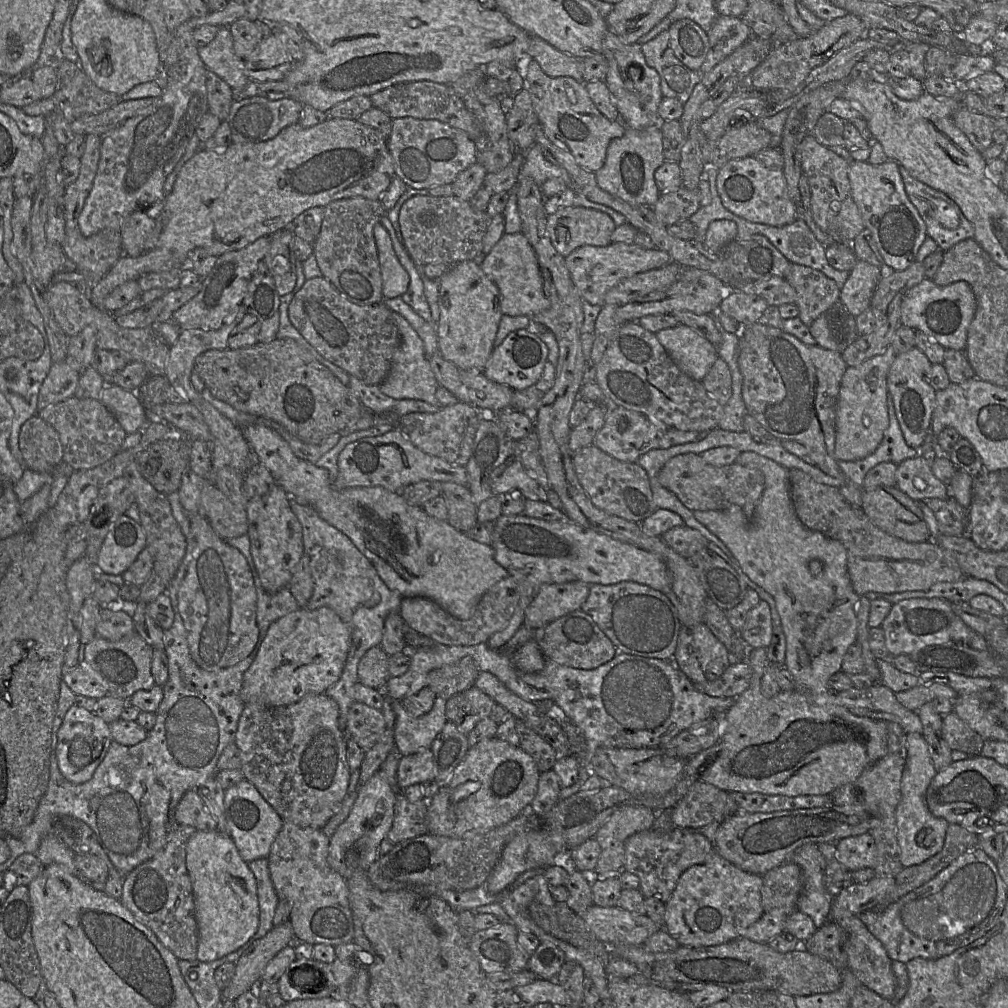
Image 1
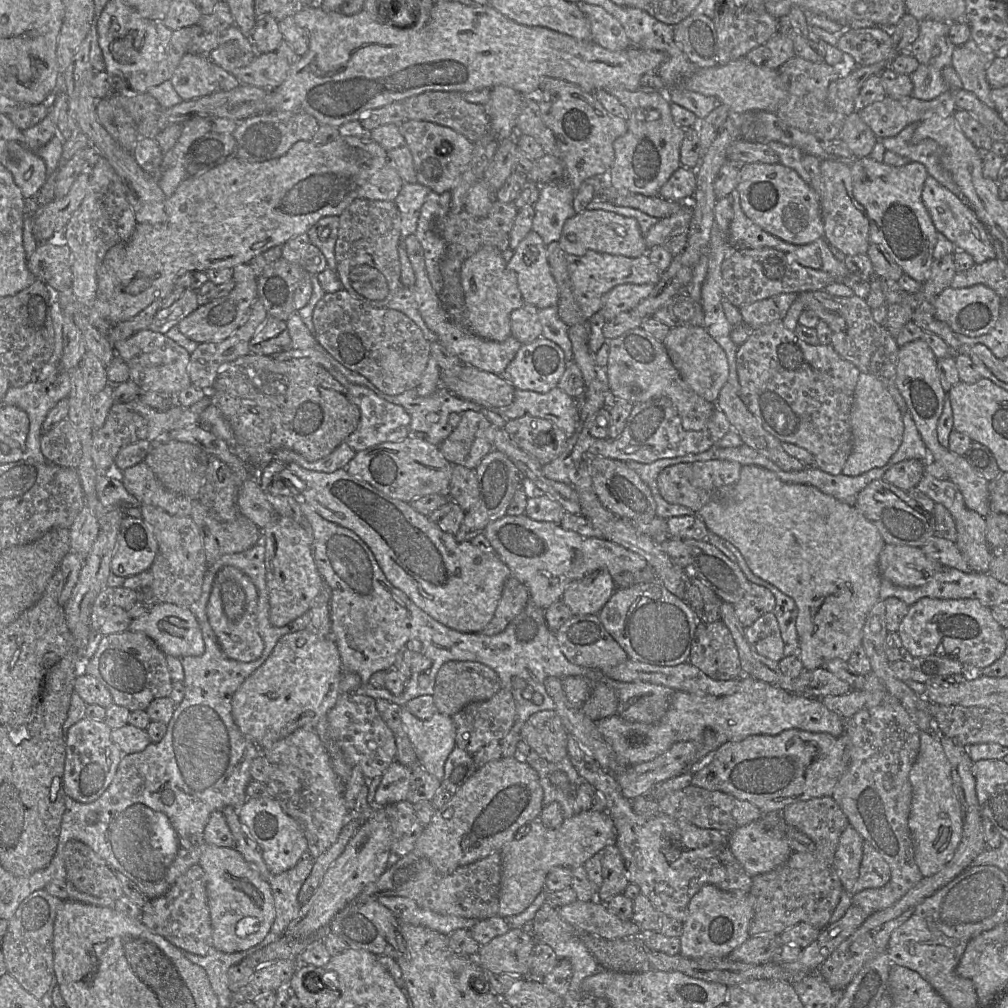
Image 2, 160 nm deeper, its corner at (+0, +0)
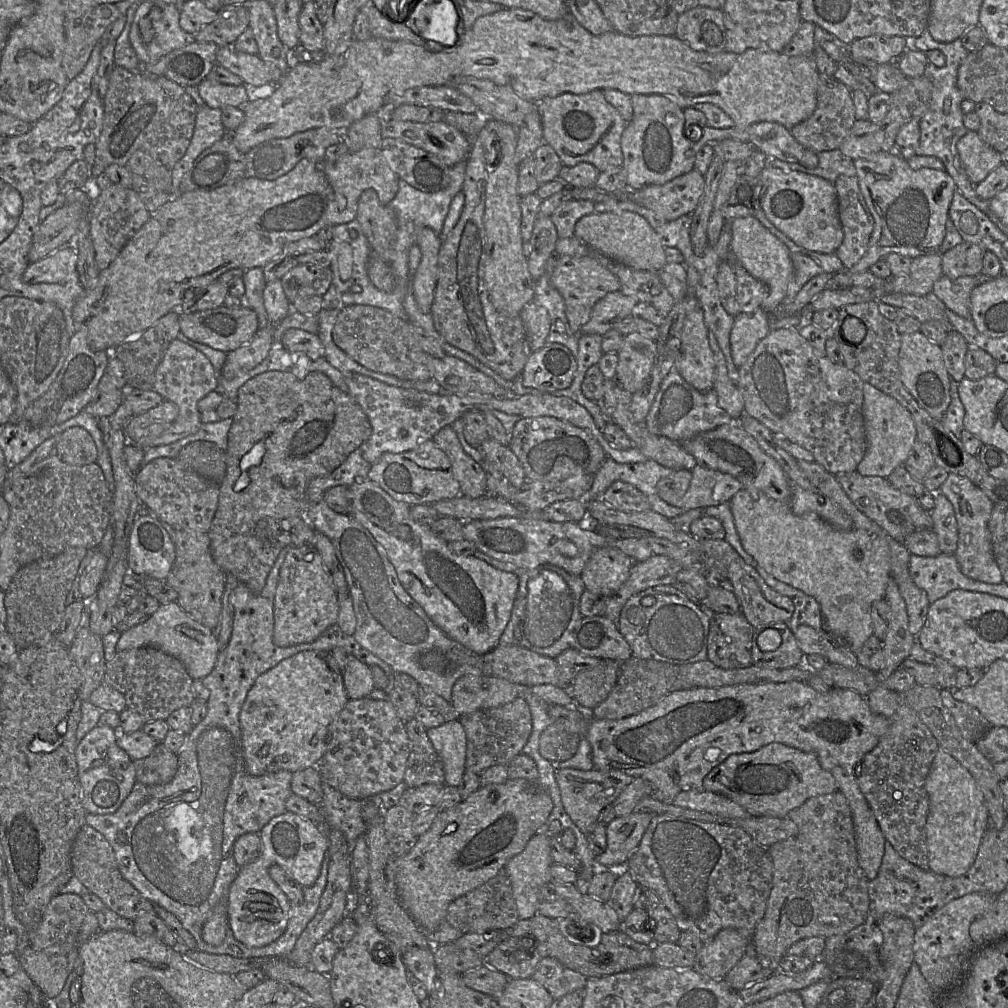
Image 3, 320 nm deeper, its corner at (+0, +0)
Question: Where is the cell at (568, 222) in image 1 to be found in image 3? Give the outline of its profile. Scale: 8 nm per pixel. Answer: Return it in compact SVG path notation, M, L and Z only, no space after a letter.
M634 212L586 215L577 221L574 236L607 257L637 270L659 271L667 263L660 237L644 217Z

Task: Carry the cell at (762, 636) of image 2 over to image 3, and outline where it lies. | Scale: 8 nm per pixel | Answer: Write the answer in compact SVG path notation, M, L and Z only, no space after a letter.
M770 623L762 625L761 627L771 627L779 631L782 636L782 643L775 651L763 651L758 644L758 635L755 634L756 630L760 627L754 627L751 648L752 664L774 669L784 669L803 665L806 655L800 649L799 643L787 623Z

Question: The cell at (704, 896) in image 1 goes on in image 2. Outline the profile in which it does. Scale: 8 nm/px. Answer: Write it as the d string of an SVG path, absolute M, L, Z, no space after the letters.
M706 884L692 897L688 916L680 936L680 953L689 958L728 957L749 936L749 928L754 916L751 893L725 891L712 884Z

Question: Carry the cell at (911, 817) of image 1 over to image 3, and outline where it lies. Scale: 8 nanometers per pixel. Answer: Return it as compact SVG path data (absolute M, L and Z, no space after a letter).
M941 747L926 778L926 790L930 801L925 827L929 870L949 877L962 876L974 863L988 830L989 813L983 793L970 772Z

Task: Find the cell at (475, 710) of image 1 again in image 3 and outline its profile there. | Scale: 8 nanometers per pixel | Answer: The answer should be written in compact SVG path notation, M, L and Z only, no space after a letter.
M520 696L498 707L461 715L459 721L464 728L467 741L465 771L477 775L494 765L507 766L515 756L522 753L532 732L529 705Z

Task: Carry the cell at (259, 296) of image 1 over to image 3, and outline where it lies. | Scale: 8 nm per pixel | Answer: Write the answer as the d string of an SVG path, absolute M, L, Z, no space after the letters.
M299 263L281 279L284 292L292 304L309 296L323 296L332 284L330 267Z

